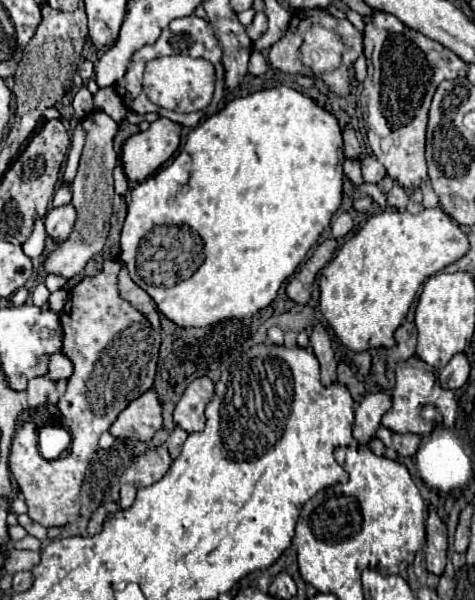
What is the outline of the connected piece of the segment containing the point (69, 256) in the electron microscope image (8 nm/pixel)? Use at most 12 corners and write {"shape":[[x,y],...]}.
{"shape":[[104,112],[82,120],[86,144],[72,182],[78,218],[44,260],[46,274],[80,274],[110,232],[112,140]]}

